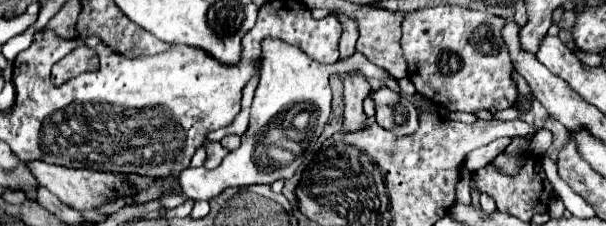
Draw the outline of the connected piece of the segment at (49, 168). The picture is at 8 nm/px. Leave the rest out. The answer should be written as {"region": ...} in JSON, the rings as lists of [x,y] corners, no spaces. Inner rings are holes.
{"region":[[[32,160],[26,162],[26,168],[30,174],[36,178],[36,182],[44,188],[48,188],[52,194],[56,194],[66,206],[74,210],[94,210],[102,206],[104,202],[110,202],[112,188],[118,188],[124,192],[124,196],[130,196],[132,190],[128,188],[128,182],[122,176],[114,176],[110,172],[92,172],[92,170],[82,170],[82,168],[66,168],[66,166],[56,166],[48,164],[42,160]]]}

